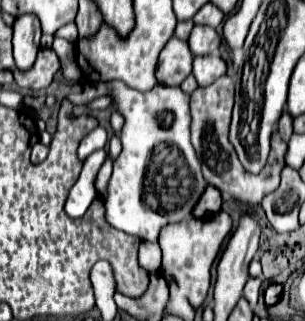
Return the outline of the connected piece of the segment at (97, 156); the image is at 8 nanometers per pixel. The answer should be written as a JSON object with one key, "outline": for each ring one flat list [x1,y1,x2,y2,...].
{"outline":[[104,149,94,151,84,161,82,173,80,173,76,185,70,189,70,195,68,195,68,201,66,201,66,213,70,217,82,217,88,211,88,207,92,205,92,201,96,197,94,179,96,179,96,173,100,171,104,161,106,161,106,151]]}

